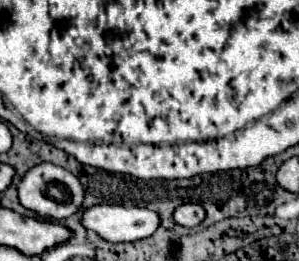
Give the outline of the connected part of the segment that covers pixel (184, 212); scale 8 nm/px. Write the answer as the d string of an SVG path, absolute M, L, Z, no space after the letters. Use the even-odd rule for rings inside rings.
M184 203L174 211L176 223L184 225L184 227L196 227L196 225L200 225L204 221L204 217L206 217L204 207L196 205L196 203Z

